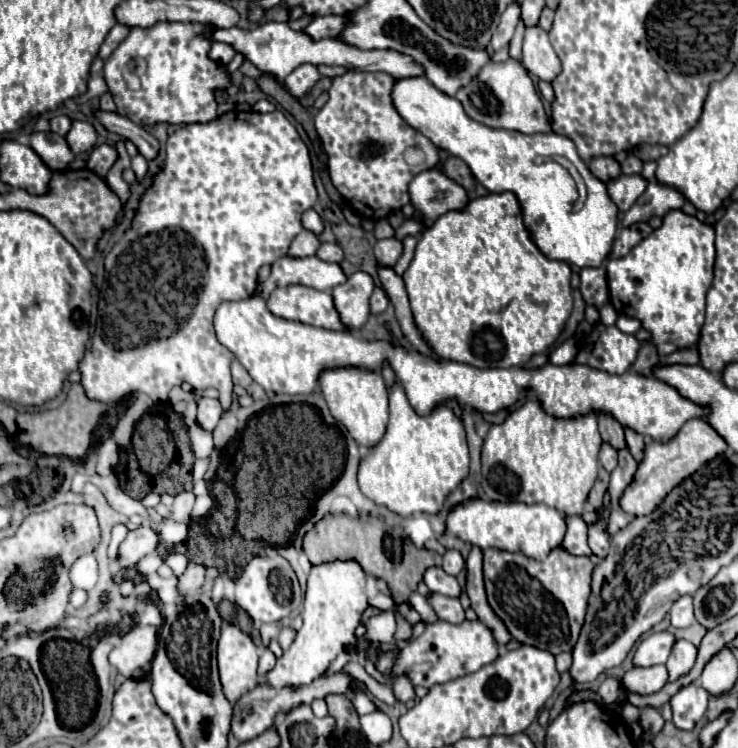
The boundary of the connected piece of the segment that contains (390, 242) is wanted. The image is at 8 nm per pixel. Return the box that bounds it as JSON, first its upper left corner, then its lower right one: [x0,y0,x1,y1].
[374,237,402,267]

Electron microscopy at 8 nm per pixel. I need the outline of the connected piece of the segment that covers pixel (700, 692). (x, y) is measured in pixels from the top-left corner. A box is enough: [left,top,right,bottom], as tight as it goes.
[670,683,708,729]

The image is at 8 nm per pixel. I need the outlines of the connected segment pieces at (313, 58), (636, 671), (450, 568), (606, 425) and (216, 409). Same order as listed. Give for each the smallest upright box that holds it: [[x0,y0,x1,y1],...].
[[206,21,424,79],[622,665,668,695],[442,549,464,575],[598,411,624,449],[196,397,222,431]]

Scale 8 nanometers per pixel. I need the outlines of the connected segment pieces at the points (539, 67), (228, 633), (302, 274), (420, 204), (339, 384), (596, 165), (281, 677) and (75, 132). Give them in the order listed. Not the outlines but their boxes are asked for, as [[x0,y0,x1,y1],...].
[[522,25,560,83],[218,623,258,703],[266,255,346,291],[410,169,468,225],[318,367,389,447],[588,157,622,183],[266,559,378,687],[66,121,96,153]]

